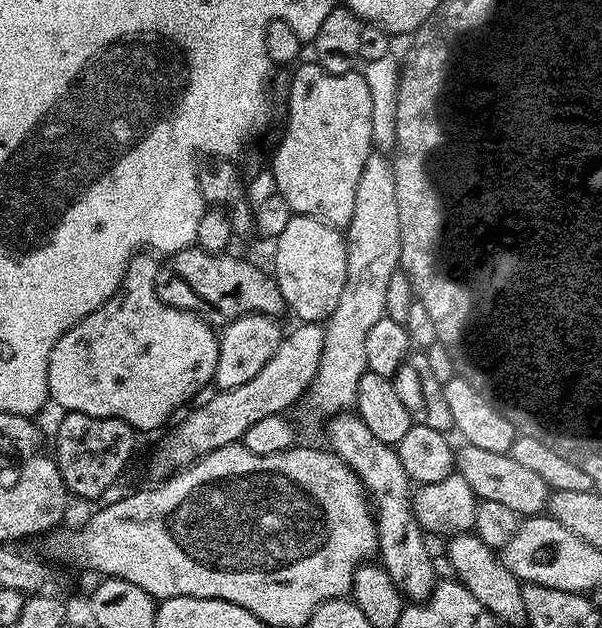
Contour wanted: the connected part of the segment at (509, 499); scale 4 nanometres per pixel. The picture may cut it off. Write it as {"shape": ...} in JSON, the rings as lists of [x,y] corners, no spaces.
{"shape":[[[461,446],[456,449],[456,471],[469,482],[471,491],[479,500],[501,502],[523,518],[538,516],[546,509],[552,489],[547,487],[542,478],[537,478],[537,474],[532,474],[530,470],[525,470],[525,466],[513,462],[508,453],[493,454],[493,450],[481,450],[481,446]]]}

